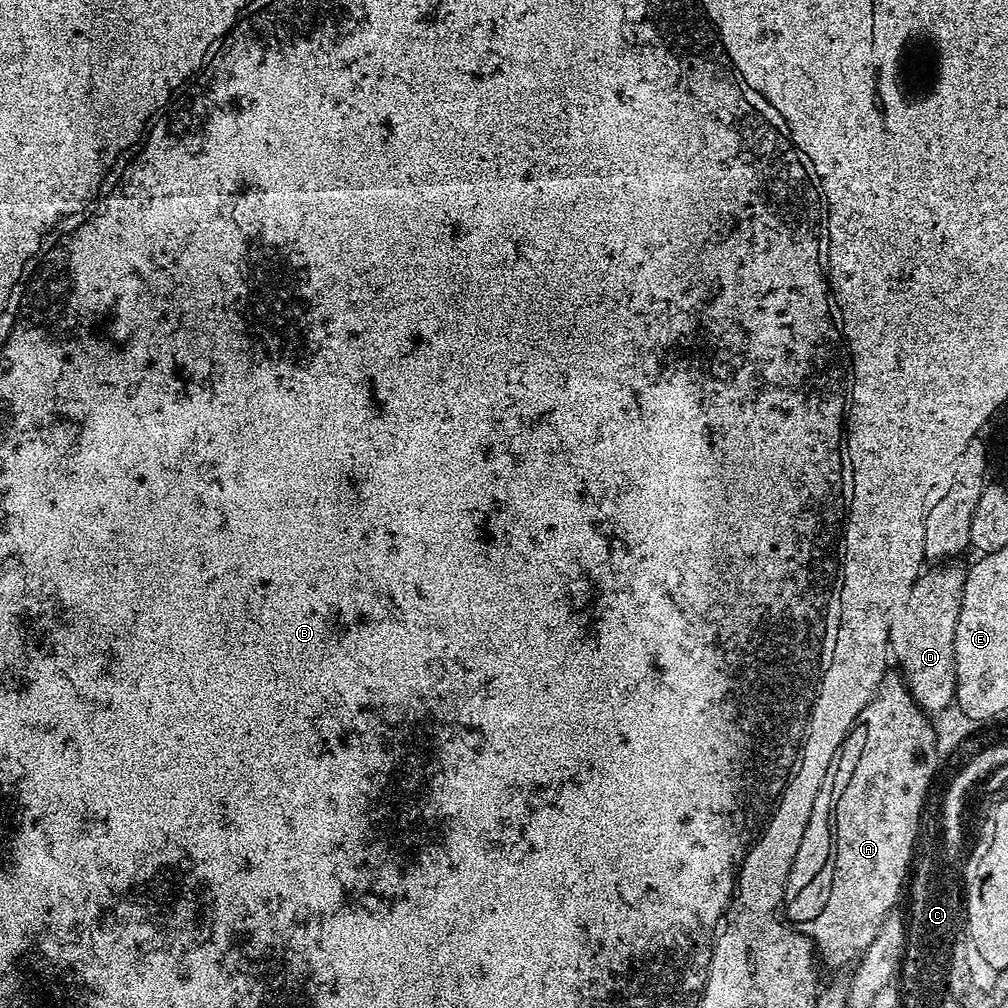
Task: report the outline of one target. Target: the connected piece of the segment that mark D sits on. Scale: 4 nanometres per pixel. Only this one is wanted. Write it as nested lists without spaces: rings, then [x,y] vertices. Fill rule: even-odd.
[[[940,562],[925,567],[911,581],[903,597],[904,605],[895,609],[886,624],[891,655],[892,652],[896,655],[904,683],[917,706],[925,712],[942,711],[953,703],[956,695],[954,634],[958,630],[958,614],[962,610],[962,594],[968,577],[968,568],[956,563],[960,562]]]

